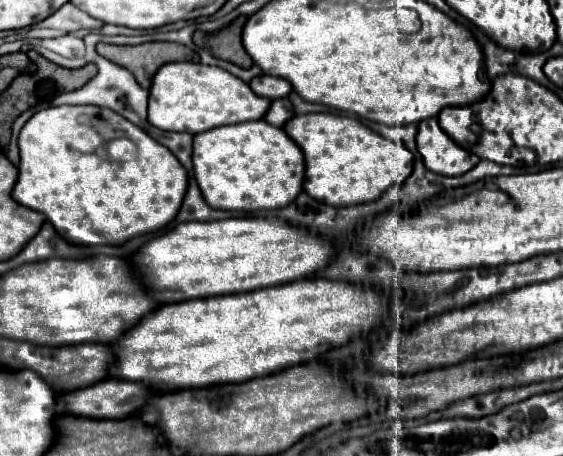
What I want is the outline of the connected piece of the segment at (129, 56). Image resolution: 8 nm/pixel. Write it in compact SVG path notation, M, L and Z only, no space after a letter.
M147 42L139 46L113 46L113 62L131 70L135 80L149 90L155 72L175 60L189 60L189 48L175 42Z

